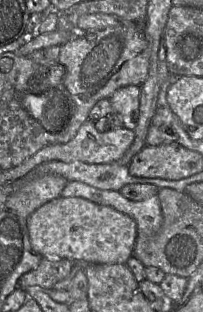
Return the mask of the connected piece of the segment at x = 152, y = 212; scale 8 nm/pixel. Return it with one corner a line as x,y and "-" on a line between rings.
70,181
64,187
61,197
84,198
128,215
137,224
137,236
154,235
163,223
160,200
157,195
134,202
125,198
119,191
100,190
79,181

